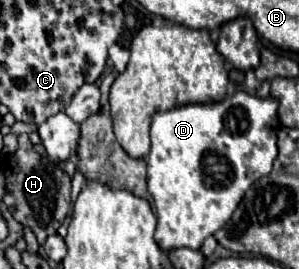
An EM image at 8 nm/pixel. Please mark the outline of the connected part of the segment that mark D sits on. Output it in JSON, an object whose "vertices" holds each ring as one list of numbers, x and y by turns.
{"vertices":[[243,90,213,102,203,104,183,104,165,112,155,112,151,120,151,152,147,156,147,188,155,202,157,230,155,240,163,250,173,248,199,248,203,240,215,234,227,220,233,216,243,192,251,188,259,176,271,172,277,150,279,134,279,102,271,96,259,98]]}

